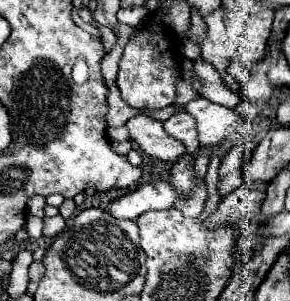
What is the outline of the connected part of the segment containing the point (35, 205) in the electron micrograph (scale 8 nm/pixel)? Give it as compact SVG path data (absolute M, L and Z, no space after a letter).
M33 195L33 197L27 201L27 213L29 213L29 215L43 217L43 207L45 207L45 197L43 197L43 195Z

